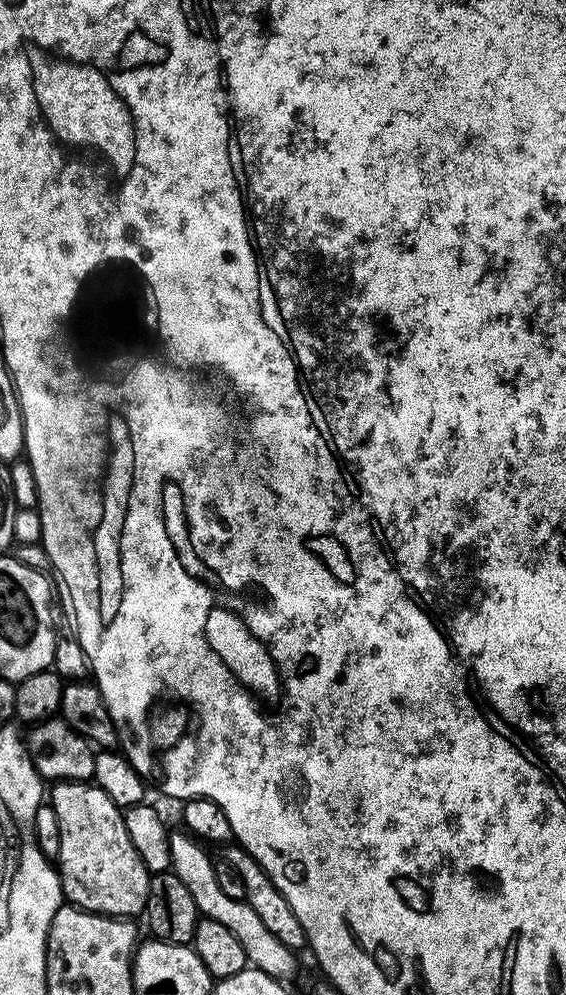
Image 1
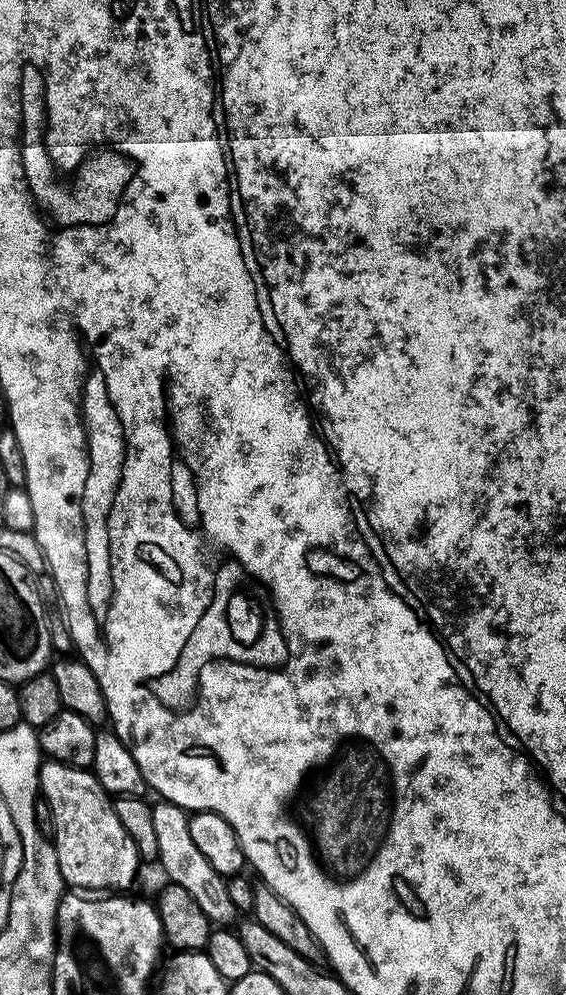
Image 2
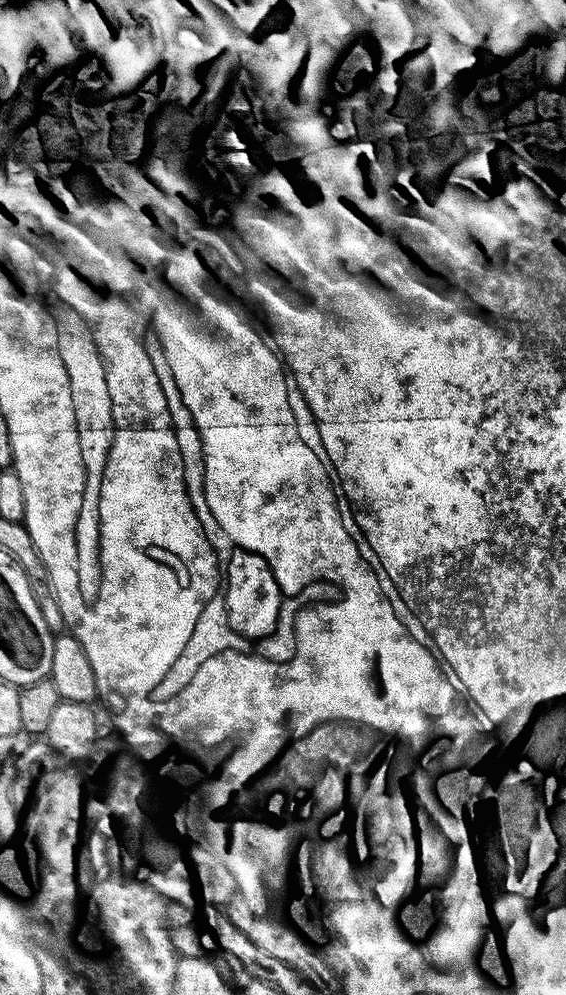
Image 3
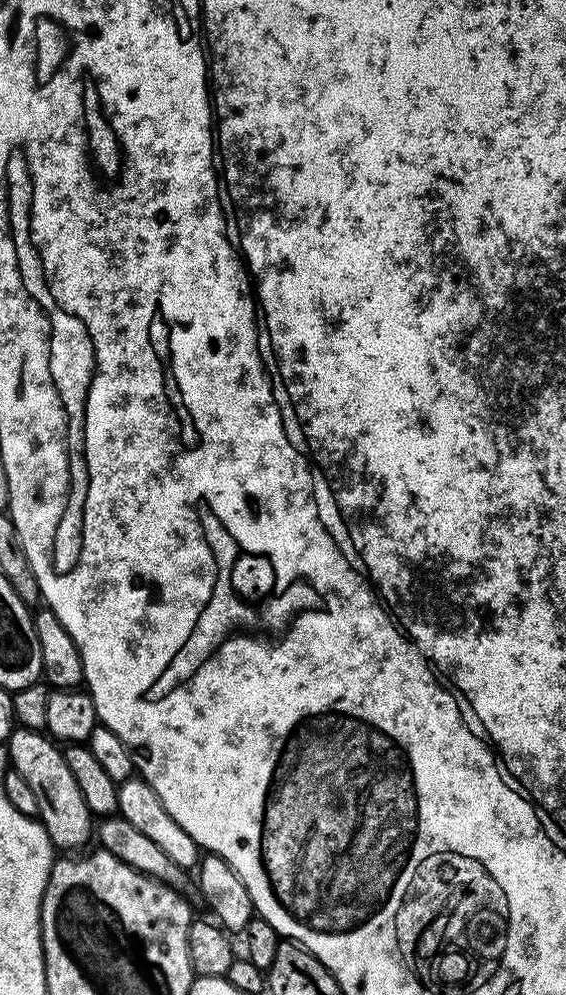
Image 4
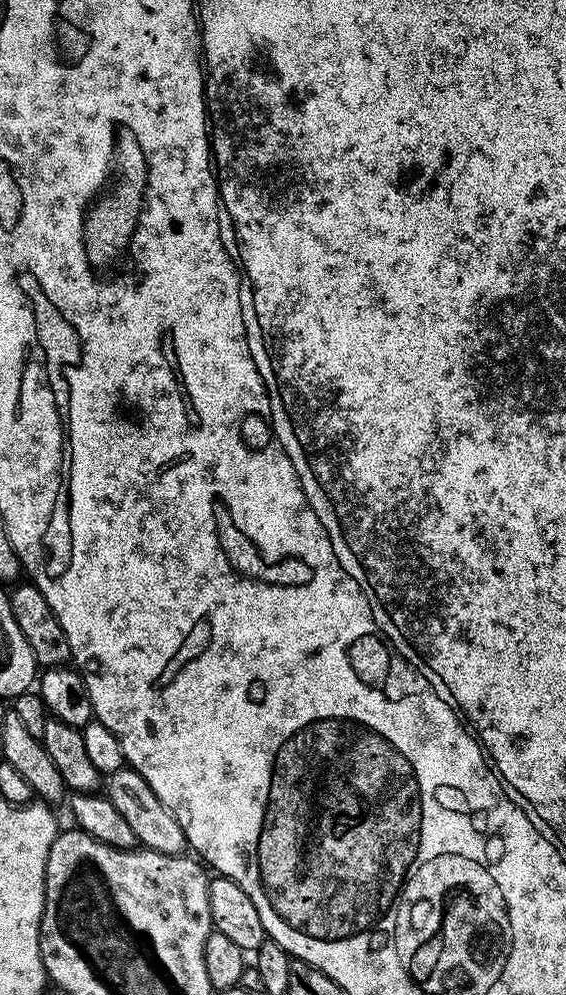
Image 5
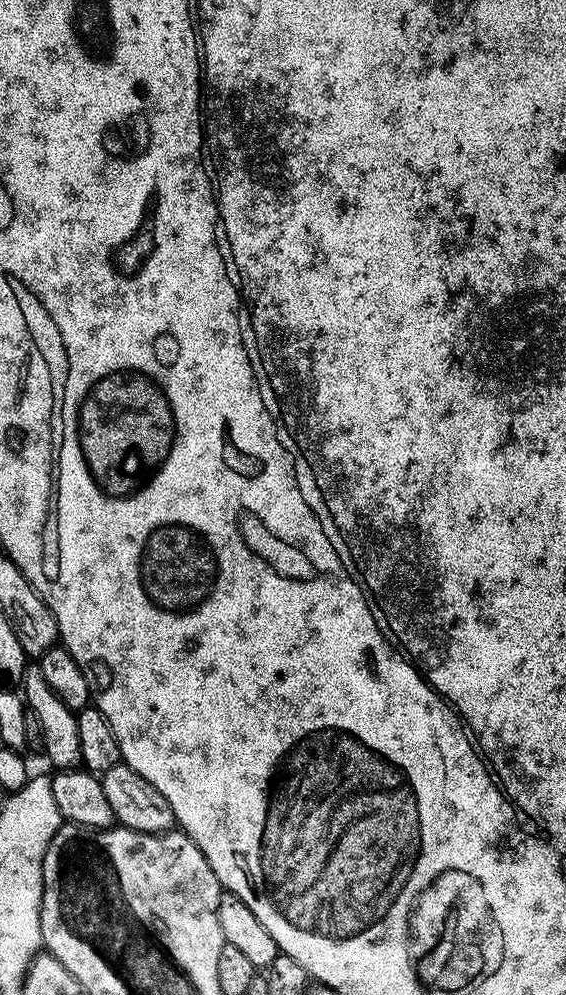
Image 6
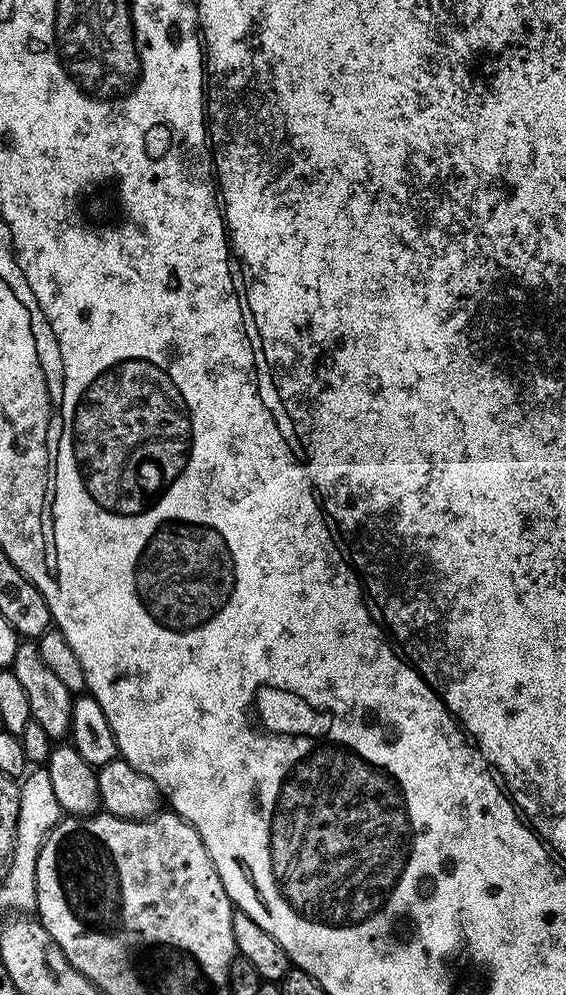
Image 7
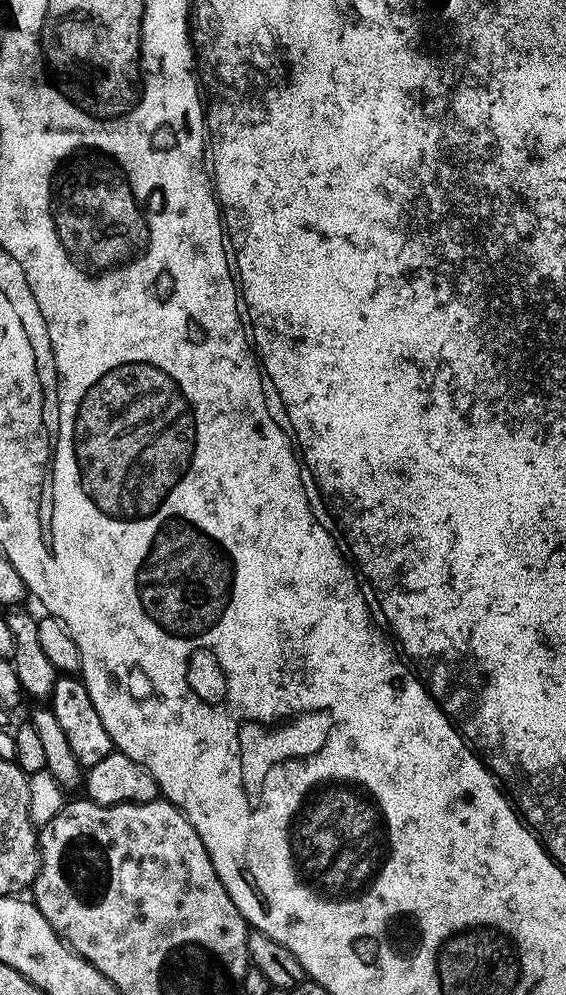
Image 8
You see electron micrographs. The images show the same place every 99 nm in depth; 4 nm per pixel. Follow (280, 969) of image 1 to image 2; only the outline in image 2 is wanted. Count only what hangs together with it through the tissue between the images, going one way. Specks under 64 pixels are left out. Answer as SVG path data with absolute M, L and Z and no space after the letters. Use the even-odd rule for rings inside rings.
M168 800L153 803L151 809L156 835L156 856L164 867L165 874L168 875L167 879L173 884L182 886L182 890L186 890L186 894L190 894L190 898L198 902L202 914L206 914L206 918L213 925L231 925L231 920L238 916L238 910L234 902L230 902L225 877L220 876L218 870L214 870L210 862L206 862L198 846L194 846L194 838L190 838L188 829L189 813Z

